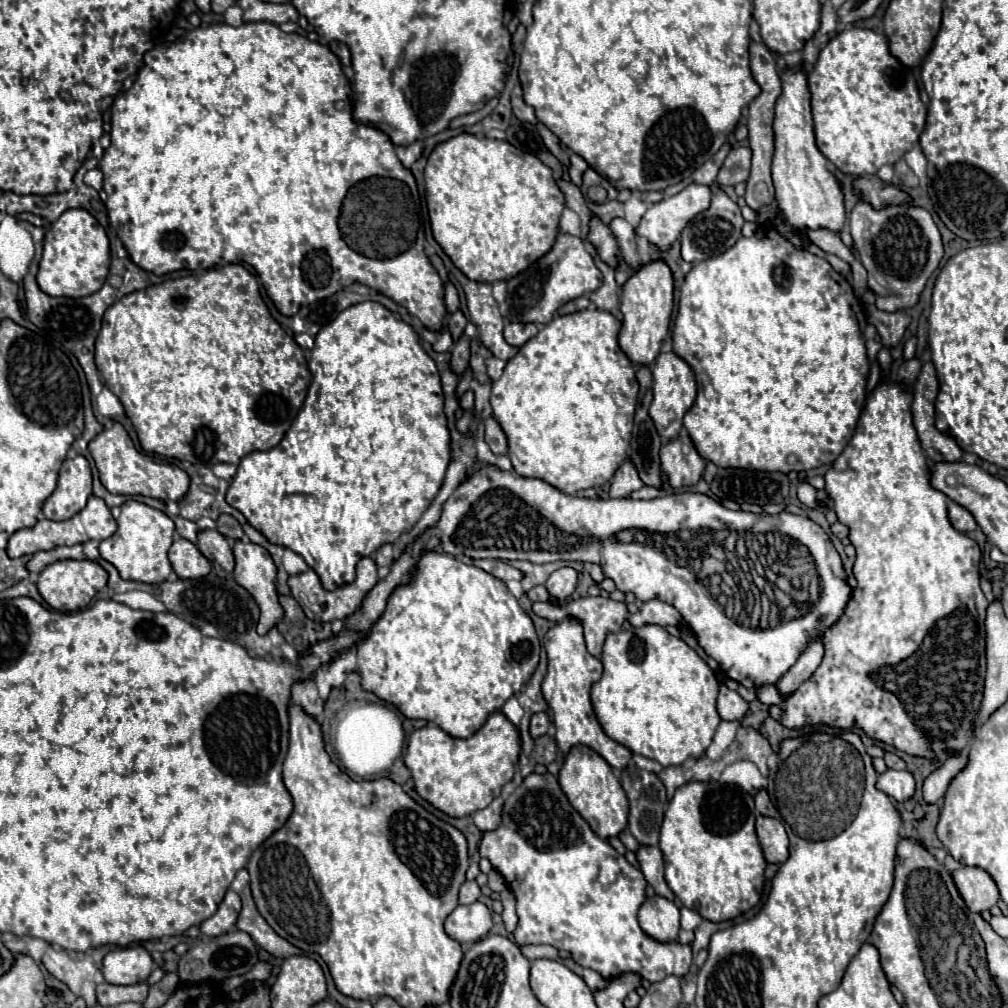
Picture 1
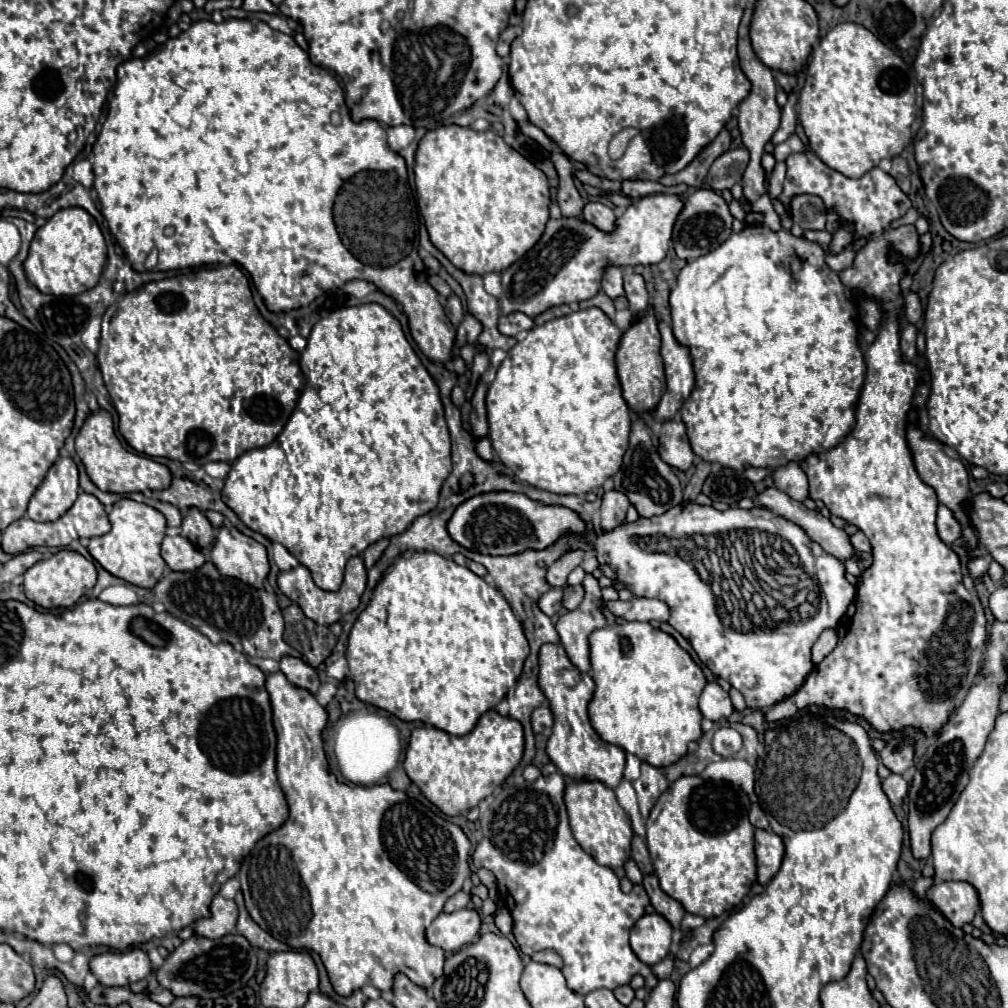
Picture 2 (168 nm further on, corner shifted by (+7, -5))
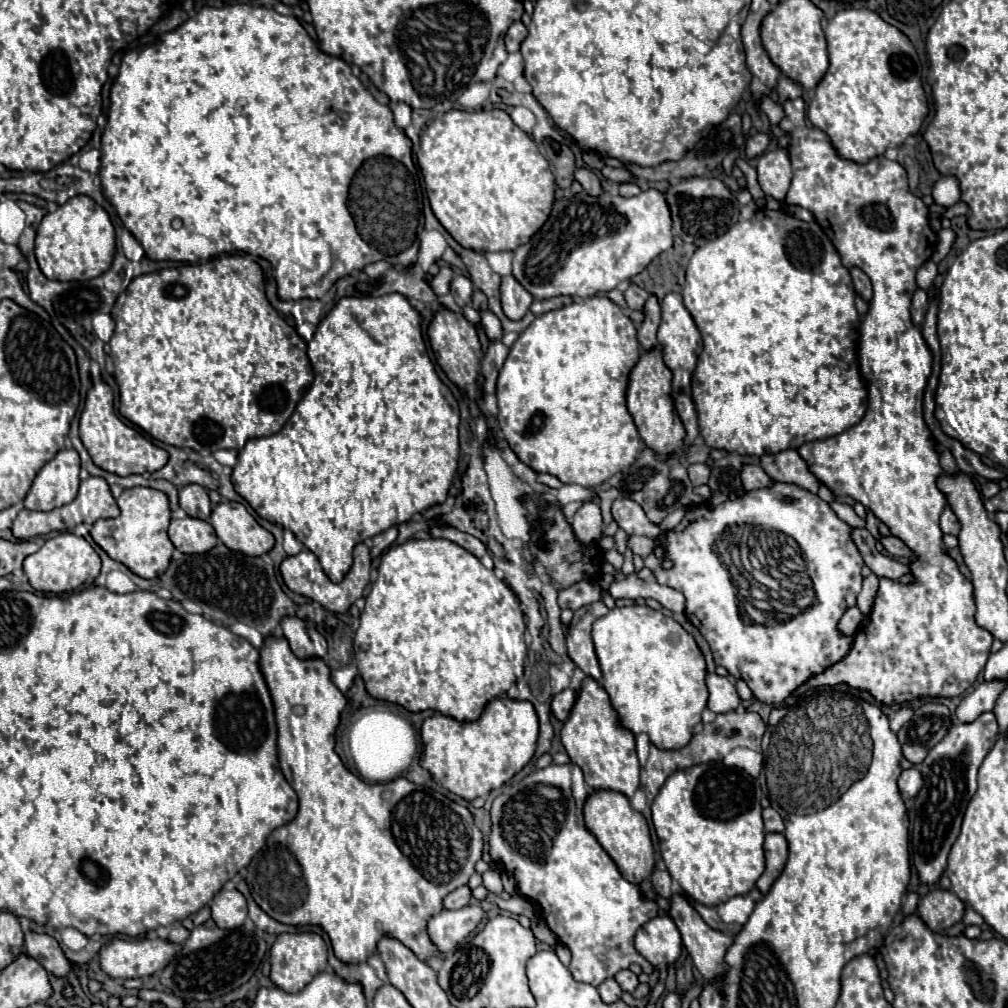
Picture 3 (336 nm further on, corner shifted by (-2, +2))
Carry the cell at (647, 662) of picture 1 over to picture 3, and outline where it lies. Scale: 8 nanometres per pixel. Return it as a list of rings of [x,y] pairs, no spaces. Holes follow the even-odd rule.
[[[648,606],[610,610],[594,622],[592,640],[602,668],[604,690],[620,718],[620,726],[634,736],[648,734],[656,748],[684,748],[708,704],[708,672],[696,640],[672,616]]]

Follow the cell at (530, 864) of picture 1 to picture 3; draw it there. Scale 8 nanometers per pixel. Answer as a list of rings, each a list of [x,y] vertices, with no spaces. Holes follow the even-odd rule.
[[[572,762],[562,766],[550,764],[548,768],[528,774],[518,784],[504,786],[504,790],[494,798],[490,808],[490,858],[494,862],[504,864],[506,872],[514,876],[518,892],[538,904],[544,922],[556,934],[558,942],[570,948],[572,962],[568,970],[574,980],[600,986],[604,980],[614,978],[620,970],[630,968],[630,964],[640,964],[642,970],[650,976],[654,972],[654,966],[634,948],[634,934],[642,924],[646,924],[658,914],[658,906],[654,900],[644,900],[640,896],[638,884],[632,884],[622,878],[614,860],[586,830],[582,818],[582,806],[586,796],[588,788],[582,770]]]

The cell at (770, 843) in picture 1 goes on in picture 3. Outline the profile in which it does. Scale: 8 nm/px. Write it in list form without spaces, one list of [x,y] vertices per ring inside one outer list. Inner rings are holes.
[[[768,832],[766,842],[764,842],[764,852],[766,852],[766,870],[756,884],[762,894],[766,894],[770,890],[770,886],[780,876],[780,872],[788,860],[788,840],[784,838],[784,834]]]

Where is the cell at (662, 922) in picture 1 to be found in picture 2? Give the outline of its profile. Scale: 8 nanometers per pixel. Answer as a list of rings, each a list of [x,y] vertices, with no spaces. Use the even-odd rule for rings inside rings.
[[[657,913],[643,915],[631,929],[629,943],[631,943],[633,953],[645,965],[651,967],[667,957],[669,947],[671,947],[671,933],[673,929],[665,917]]]

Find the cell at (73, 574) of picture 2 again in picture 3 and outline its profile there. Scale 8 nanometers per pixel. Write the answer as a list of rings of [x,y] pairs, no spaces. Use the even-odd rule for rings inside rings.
[[[62,532],[54,538],[50,538],[36,554],[30,554],[24,560],[24,572],[34,590],[62,594],[62,592],[76,590],[88,578],[96,578],[100,574],[100,556],[84,538],[80,538],[72,532]]]

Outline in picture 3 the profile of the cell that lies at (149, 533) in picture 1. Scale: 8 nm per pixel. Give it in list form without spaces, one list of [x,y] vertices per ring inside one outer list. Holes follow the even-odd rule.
[[[130,488],[124,490],[118,498],[120,516],[112,520],[98,520],[92,526],[92,538],[94,542],[116,562],[122,562],[128,566],[134,574],[140,578],[156,578],[160,576],[172,558],[174,546],[168,540],[168,526],[170,526],[170,504],[168,496],[154,488]]]

